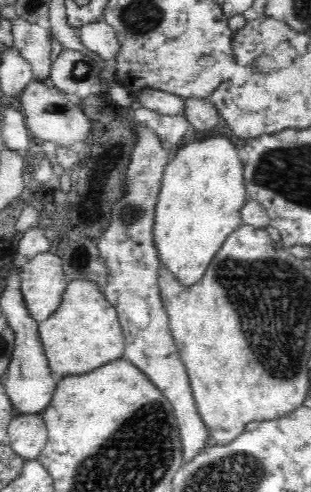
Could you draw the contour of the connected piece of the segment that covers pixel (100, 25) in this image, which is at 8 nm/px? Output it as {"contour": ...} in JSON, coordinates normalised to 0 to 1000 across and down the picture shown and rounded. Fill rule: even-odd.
{"contour":[[[338,43],[277,49],[248,65],[270,96],[302,104],[331,122],[373,120],[389,106],[392,93],[367,55]]]}

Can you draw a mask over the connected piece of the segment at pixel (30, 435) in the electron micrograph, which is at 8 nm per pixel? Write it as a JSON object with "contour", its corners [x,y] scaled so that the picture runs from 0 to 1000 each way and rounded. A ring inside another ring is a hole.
{"contour":[[[45,837],[23,880],[45,919],[77,933],[116,933],[151,892],[151,866],[129,839]]]}

